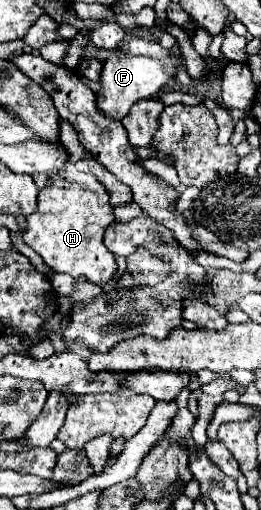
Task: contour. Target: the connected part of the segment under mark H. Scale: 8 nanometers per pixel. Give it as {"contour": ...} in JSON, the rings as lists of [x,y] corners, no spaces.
{"contour":[[[59,118],[59,130],[59,138],[67,148],[69,160],[59,172],[47,176],[49,184],[39,190],[37,210],[27,216],[29,226],[27,232],[23,232],[23,240],[43,258],[43,262],[53,272],[65,272],[73,278],[85,276],[91,282],[101,284],[111,280],[117,270],[115,256],[103,244],[103,232],[115,220],[113,208],[101,182],[93,174],[83,174],[75,168],[75,162],[92,158],[91,153],[79,144],[75,128]]]}

